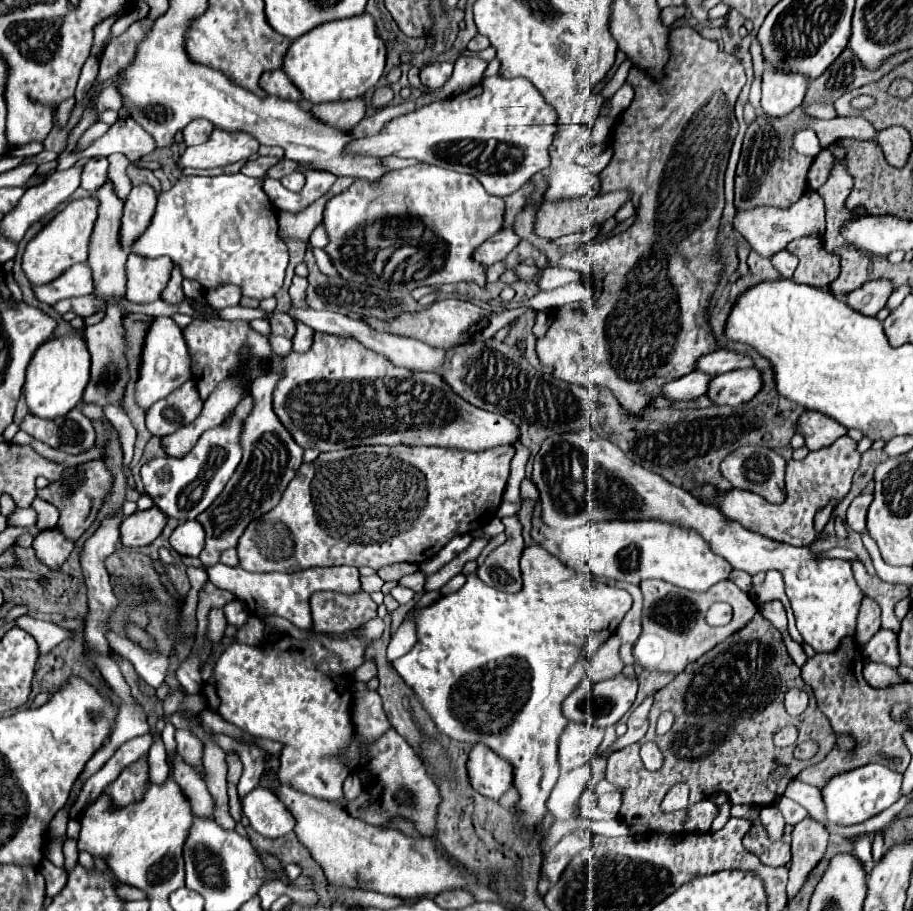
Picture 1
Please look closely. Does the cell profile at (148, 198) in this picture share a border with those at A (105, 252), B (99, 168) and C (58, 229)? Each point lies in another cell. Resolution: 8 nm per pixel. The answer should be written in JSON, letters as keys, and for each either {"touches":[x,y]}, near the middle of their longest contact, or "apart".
{"A":{"touches":[119,228]},"B":"apart","C":"apart"}

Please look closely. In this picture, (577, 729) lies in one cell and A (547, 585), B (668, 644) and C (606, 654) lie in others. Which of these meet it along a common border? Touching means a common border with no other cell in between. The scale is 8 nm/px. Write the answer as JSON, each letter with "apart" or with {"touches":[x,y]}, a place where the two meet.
{"A":{"touches":[562,731]},"B":"apart","C":"apart"}

